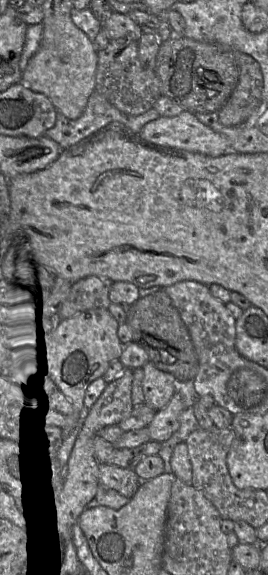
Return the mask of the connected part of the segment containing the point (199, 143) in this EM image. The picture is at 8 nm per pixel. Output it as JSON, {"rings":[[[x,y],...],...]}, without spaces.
{"rings":[[[188,111],[173,117],[160,116],[148,122],[139,136],[155,145],[210,157],[222,156],[231,151],[231,142],[225,135],[204,125]]]}

